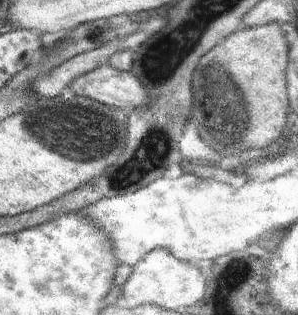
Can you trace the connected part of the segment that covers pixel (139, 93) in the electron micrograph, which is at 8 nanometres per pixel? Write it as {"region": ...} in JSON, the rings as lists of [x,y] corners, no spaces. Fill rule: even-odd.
{"region":[[[99,66],[87,71],[75,77],[69,87],[79,96],[111,105],[113,109],[121,109],[125,113],[147,103],[147,91],[139,79],[133,73],[117,71],[111,66]]]}

